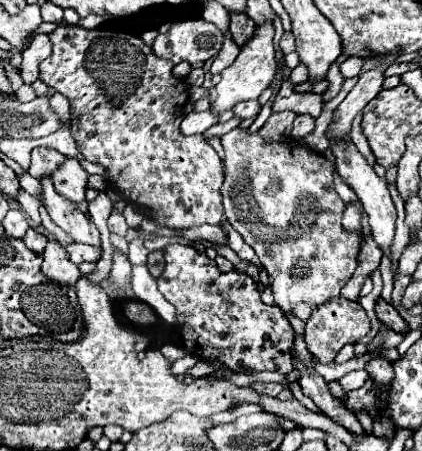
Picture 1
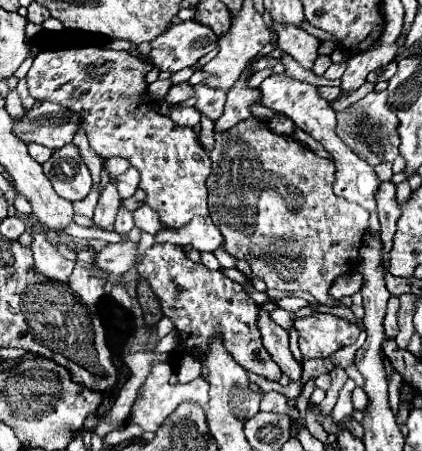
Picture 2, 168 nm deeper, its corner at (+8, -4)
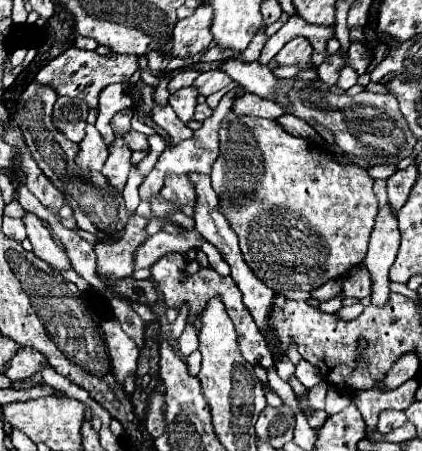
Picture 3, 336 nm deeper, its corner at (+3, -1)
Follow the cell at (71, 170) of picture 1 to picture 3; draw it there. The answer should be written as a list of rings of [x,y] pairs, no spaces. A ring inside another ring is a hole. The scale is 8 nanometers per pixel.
[[[87,126],[83,142],[79,142],[77,166],[85,170],[101,170],[107,160],[107,144],[95,126]]]

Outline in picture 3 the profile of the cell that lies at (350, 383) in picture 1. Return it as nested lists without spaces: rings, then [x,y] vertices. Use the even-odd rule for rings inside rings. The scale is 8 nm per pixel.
[[[385,410],[385,412],[381,412],[381,416],[379,416],[379,424],[377,424],[377,430],[381,432],[381,434],[389,434],[391,430],[395,430],[395,428],[399,428],[401,424],[405,424],[405,414],[403,412],[397,412],[397,410]]]

